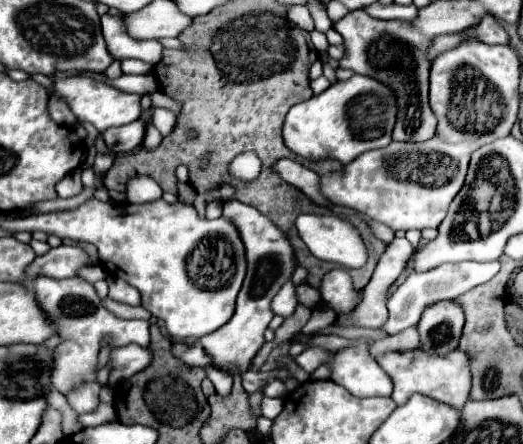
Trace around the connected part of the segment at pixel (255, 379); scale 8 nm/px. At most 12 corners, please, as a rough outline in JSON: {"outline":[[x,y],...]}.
{"outline":[[225,202],[247,276],[233,318],[203,336],[213,364],[253,394],[269,376],[249,364],[295,270],[285,232],[253,206]]}

